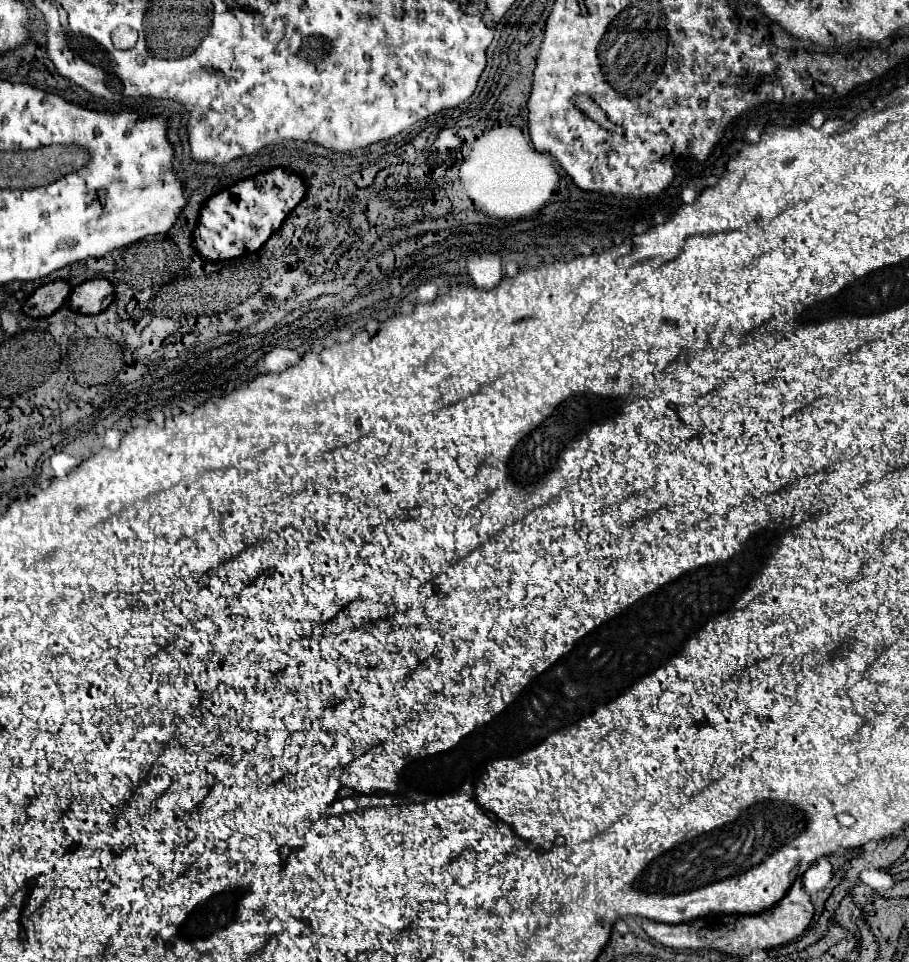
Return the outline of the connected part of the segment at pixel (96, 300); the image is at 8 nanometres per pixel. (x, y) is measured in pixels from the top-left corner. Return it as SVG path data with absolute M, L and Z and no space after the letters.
M92 279L78 287L74 287L72 295L68 297L68 303L74 311L84 315L96 315L114 301L116 289L108 279Z

